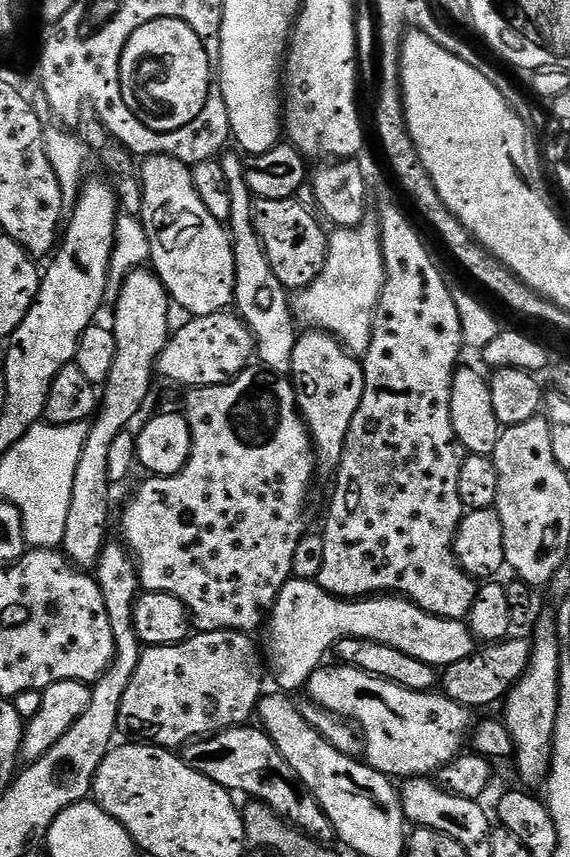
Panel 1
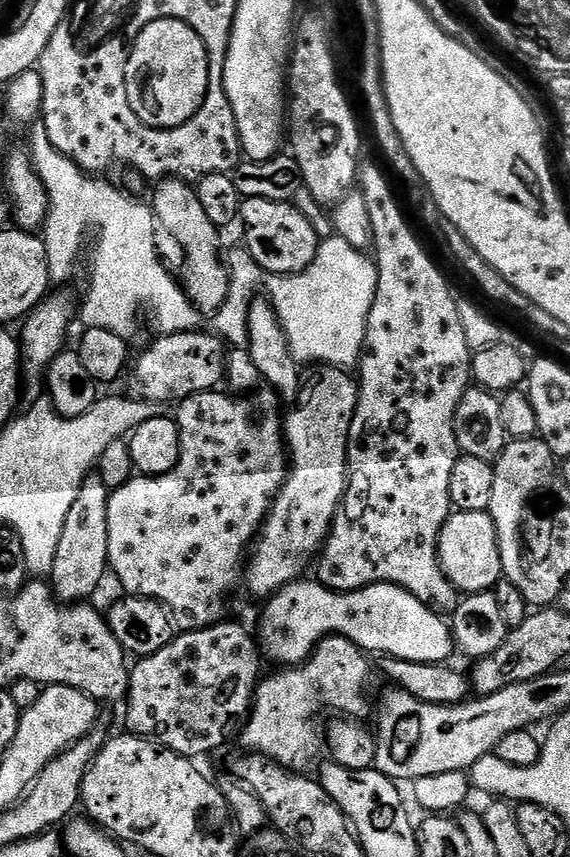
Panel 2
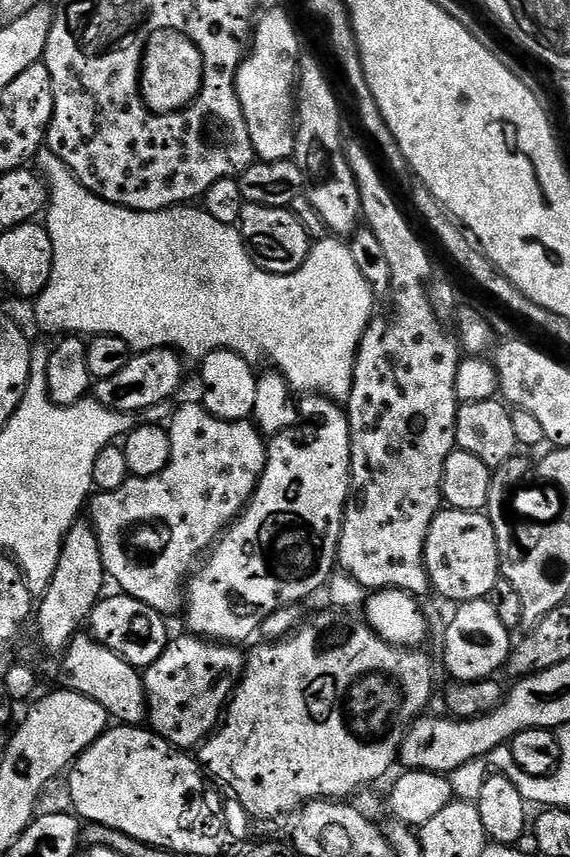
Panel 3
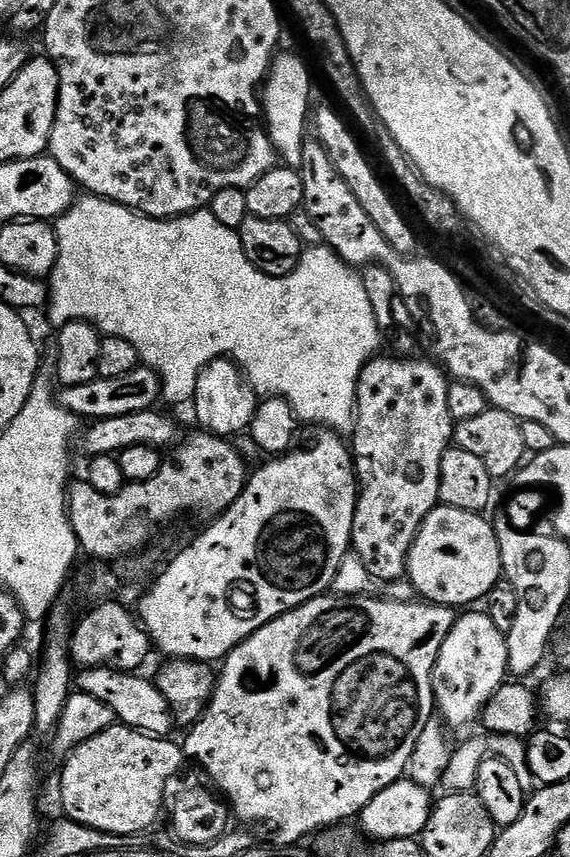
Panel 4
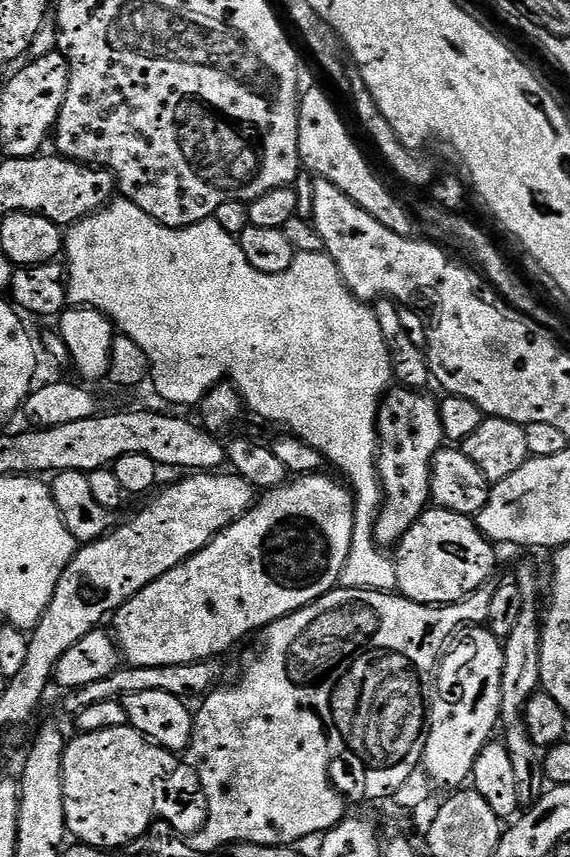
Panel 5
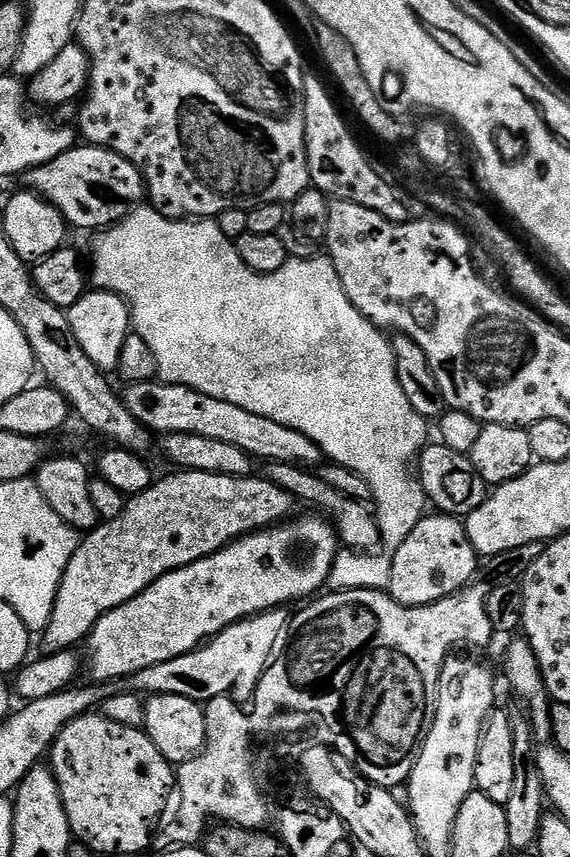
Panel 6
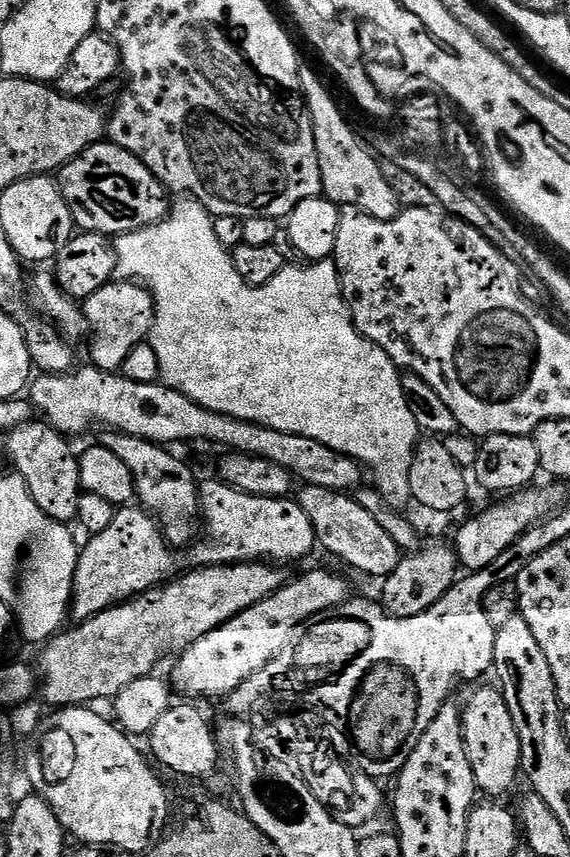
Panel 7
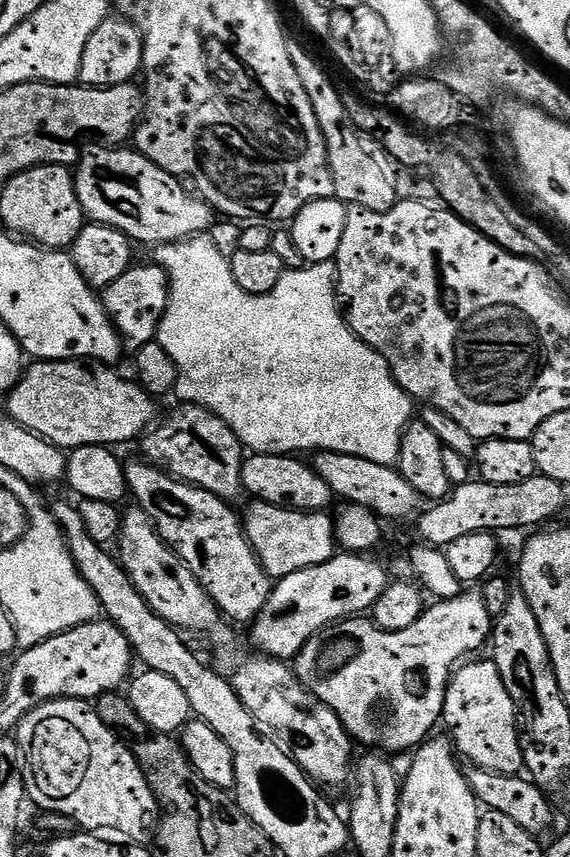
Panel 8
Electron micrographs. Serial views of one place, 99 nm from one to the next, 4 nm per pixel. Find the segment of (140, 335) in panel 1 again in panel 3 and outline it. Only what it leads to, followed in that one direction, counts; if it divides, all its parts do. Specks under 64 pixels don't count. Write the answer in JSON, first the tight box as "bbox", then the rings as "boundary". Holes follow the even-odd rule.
{"bbox":[34,518,106,654],"boundary":[[[81,518],[66,534],[62,554],[58,558],[58,570],[54,570],[54,578],[50,578],[50,586],[39,597],[38,607],[34,612],[34,624],[36,620],[36,628],[40,631],[40,644],[46,651],[62,654],[73,638],[81,635],[94,606],[105,595],[104,580],[106,584],[96,529],[87,519]]]}

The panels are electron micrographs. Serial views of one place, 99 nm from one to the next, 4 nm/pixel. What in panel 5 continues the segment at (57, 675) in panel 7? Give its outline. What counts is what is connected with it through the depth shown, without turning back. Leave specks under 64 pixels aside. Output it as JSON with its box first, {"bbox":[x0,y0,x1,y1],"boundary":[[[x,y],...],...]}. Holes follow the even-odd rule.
{"bbox":[110,475,356,668],"boundary":[[[324,475],[296,476],[276,488],[267,489],[242,518],[238,518],[230,527],[220,531],[198,554],[194,554],[188,560],[183,560],[174,570],[162,574],[162,578],[150,582],[150,586],[146,586],[138,594],[134,594],[134,598],[130,598],[122,605],[110,620],[110,624],[113,624],[111,627],[114,629],[114,639],[123,659],[133,668],[138,666],[178,666],[179,664],[199,664],[211,661],[216,658],[212,656],[220,656],[223,652],[230,651],[243,636],[267,629],[268,625],[276,620],[281,620],[283,616],[288,616],[290,613],[304,608],[310,602],[314,602],[320,596],[325,596],[337,587],[342,574],[342,566],[346,566],[346,558],[350,554],[350,542],[356,525],[356,505],[353,493],[335,475],[332,475],[333,477]]]}

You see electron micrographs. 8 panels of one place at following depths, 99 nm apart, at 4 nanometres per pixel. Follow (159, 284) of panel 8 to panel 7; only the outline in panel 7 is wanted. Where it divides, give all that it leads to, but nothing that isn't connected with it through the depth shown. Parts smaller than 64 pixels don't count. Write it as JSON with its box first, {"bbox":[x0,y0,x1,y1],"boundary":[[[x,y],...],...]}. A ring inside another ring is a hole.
{"bbox":[82,278,156,373],"boundary":[[[116,278],[102,286],[102,290],[94,290],[94,294],[82,302],[82,307],[88,323],[87,335],[92,336],[91,363],[103,372],[119,373],[130,350],[149,339],[153,314],[156,312],[152,295],[142,284]]]}

